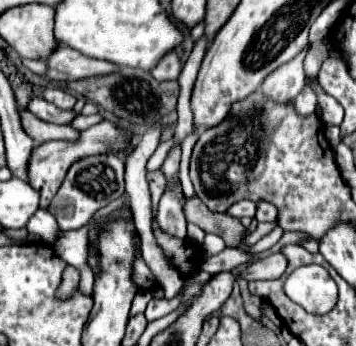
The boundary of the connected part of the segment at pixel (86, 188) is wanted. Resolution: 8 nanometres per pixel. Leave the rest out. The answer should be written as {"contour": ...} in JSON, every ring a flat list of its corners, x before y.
{"contour":[[113,153,89,155,75,161,69,167,65,181,57,195,53,197,49,209,57,217,57,223,63,231,79,229,93,217,97,209,115,201,119,195,123,195,123,191,125,191,125,161]]}

